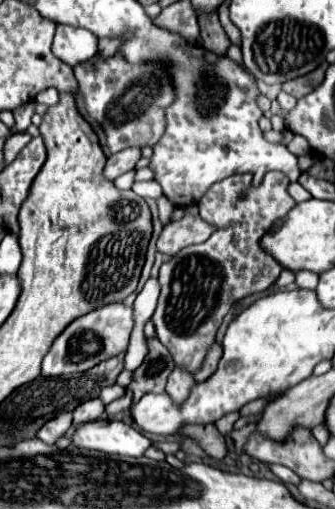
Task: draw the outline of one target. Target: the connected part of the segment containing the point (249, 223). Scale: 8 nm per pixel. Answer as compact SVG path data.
M268 171L258 187L252 185L250 173L232 175L214 183L198 201L200 217L218 231L206 243L182 249L160 267L162 293L152 315L156 337L172 353L176 367L194 375L230 307L248 295L266 291L278 279L282 267L260 251L260 237L296 205L288 195L288 183L280 171Z

